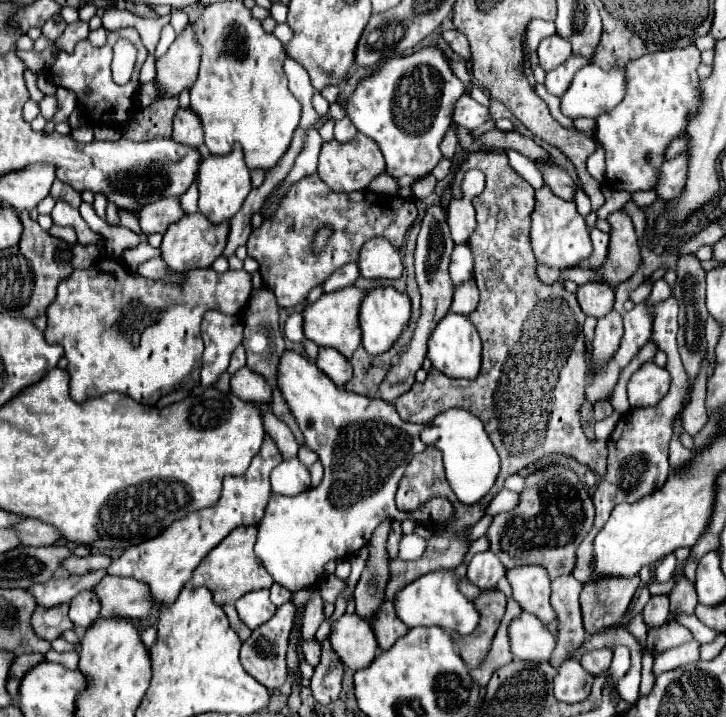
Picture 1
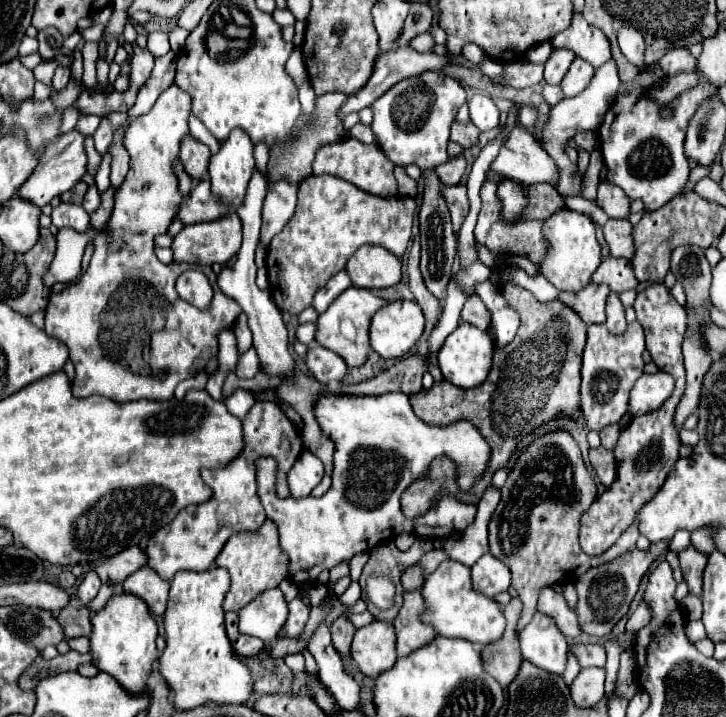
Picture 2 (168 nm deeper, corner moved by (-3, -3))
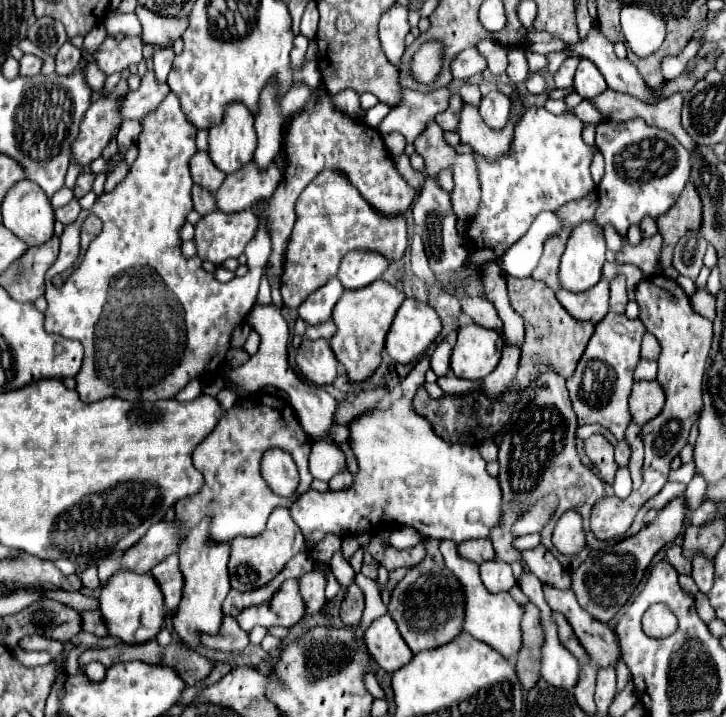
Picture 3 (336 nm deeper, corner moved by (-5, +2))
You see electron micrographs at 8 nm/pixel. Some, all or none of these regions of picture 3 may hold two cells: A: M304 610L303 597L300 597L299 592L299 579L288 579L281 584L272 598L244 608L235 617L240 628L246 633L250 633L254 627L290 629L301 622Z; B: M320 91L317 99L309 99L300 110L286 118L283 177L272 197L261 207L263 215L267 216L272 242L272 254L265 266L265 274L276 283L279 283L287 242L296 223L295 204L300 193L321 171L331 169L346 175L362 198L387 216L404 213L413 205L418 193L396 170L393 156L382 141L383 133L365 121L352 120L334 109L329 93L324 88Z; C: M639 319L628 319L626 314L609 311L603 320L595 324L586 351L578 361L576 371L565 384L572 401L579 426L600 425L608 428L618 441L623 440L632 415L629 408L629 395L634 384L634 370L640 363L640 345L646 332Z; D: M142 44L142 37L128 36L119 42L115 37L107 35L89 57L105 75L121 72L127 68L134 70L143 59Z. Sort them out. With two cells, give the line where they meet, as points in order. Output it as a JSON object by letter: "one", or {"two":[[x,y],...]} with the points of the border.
{"A":"one","B":"one","C":"one","D":"one"}

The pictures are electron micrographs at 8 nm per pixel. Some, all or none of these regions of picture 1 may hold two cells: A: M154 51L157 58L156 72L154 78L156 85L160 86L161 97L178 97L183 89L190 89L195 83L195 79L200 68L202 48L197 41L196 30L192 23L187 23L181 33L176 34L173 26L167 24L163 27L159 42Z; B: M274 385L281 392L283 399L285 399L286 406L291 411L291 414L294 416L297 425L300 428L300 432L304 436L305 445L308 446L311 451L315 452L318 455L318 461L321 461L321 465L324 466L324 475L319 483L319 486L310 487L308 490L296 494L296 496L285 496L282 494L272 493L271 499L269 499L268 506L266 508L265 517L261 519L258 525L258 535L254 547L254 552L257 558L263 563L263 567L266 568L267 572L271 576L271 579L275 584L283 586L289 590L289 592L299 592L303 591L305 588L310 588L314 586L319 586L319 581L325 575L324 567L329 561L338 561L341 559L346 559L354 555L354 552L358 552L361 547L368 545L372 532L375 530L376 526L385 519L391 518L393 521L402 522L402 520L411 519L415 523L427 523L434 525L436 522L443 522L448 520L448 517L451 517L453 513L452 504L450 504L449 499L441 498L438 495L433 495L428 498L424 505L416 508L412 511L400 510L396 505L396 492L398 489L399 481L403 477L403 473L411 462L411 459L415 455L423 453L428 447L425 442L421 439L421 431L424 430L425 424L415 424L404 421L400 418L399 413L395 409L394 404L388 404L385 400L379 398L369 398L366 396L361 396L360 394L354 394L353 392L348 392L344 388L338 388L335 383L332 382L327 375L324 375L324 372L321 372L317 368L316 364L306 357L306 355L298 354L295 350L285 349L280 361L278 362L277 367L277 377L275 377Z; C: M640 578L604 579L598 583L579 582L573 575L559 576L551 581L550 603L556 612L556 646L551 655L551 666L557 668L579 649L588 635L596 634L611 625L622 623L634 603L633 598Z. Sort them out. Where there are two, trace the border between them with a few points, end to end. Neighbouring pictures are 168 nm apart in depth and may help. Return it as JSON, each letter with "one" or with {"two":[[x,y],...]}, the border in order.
{"A":{"two":[[176,34],[166,51],[157,58]]},"B":"one","C":{"two":[[584,583],[579,595],[579,605],[582,625],[588,634]]}}

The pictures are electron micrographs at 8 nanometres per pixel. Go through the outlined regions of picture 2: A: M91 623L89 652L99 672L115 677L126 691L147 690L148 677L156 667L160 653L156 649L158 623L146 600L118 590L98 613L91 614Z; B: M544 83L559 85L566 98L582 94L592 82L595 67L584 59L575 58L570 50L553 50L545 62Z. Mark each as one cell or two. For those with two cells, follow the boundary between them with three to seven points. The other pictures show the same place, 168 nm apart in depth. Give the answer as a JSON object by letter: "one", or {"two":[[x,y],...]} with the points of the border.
{"A":"one","B":{"two":[[575,58],[561,80],[561,85]]}}

